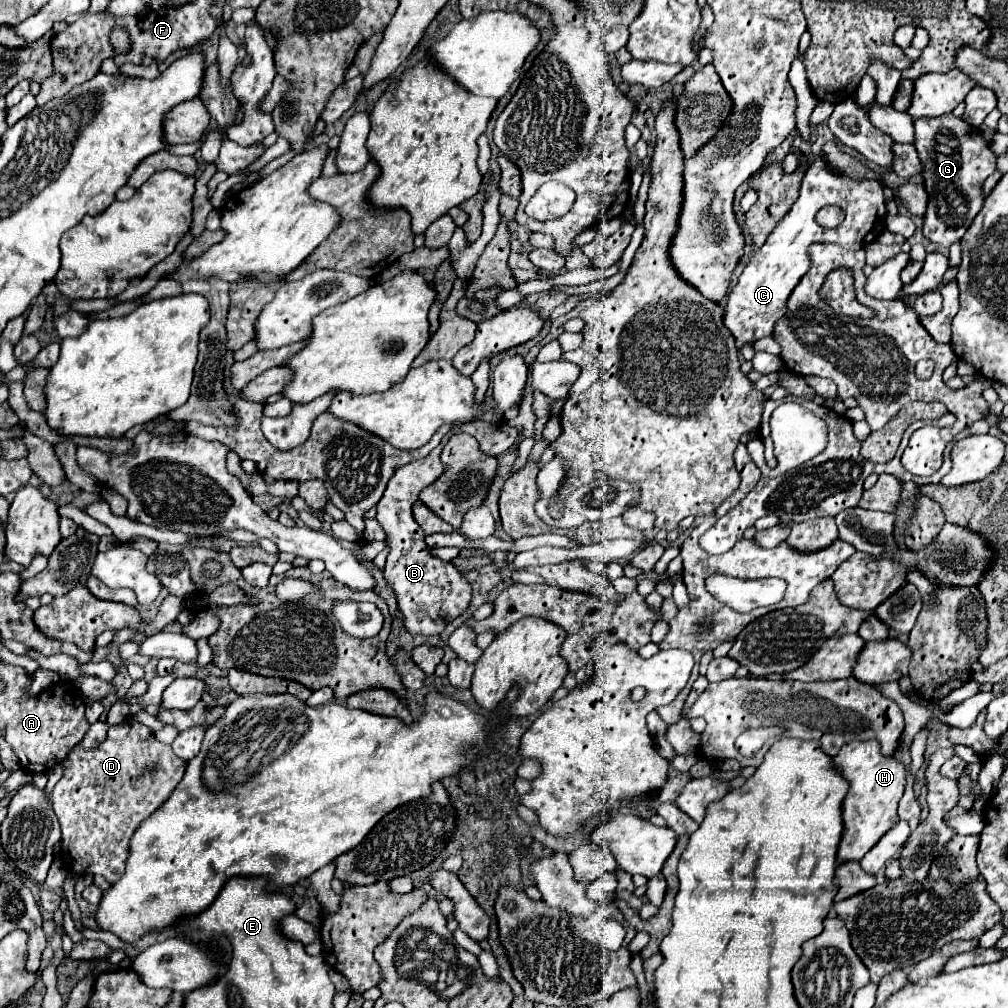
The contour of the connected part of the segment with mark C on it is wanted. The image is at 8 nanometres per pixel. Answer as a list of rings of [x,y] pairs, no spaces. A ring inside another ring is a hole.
[[[819,156],[811,166],[809,170],[805,172],[805,178],[803,178],[803,184],[801,184],[801,194],[797,198],[797,202],[793,204],[793,208],[789,210],[789,214],[783,216],[783,220],[775,226],[775,230],[769,234],[767,242],[761,246],[759,252],[753,254],[753,258],[749,260],[749,264],[745,266],[743,274],[739,276],[739,282],[735,284],[735,288],[731,290],[729,294],[729,302],[727,302],[727,312],[725,312],[725,326],[731,330],[731,334],[735,336],[735,342],[737,342],[737,348],[741,348],[745,342],[749,340],[759,340],[763,336],[771,336],[773,332],[773,326],[775,322],[785,314],[787,310],[787,298],[789,294],[793,292],[793,288],[799,284],[799,280],[803,278],[803,274],[809,270],[809,246],[813,244],[837,244],[845,250],[859,250],[859,248],[865,248],[867,244],[871,244],[873,240],[877,240],[877,236],[885,230],[885,216],[887,210],[885,210],[885,198],[883,198],[883,184],[879,180],[873,180],[873,178],[857,178],[853,180],[851,176],[845,176],[845,174],[839,174],[837,170],[833,170],[825,156]],[[827,204],[833,204],[833,206],[841,206],[843,210],[847,210],[845,214],[845,220],[841,222],[841,226],[837,228],[829,228],[825,230],[823,226],[817,224],[815,220],[815,214],[827,206]]]

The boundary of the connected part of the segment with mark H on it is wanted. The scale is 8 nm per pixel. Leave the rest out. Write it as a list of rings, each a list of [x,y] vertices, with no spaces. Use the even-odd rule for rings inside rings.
[[[877,740],[847,742],[833,762],[851,784],[843,802],[845,834],[839,844],[837,860],[861,860],[879,842],[879,838],[899,822],[897,804],[905,792],[905,764],[895,756],[881,754],[881,744]]]

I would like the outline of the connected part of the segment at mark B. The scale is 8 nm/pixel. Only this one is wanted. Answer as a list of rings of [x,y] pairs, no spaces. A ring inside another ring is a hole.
[[[445,436],[429,456],[397,468],[383,492],[381,502],[377,504],[377,522],[383,526],[387,534],[385,542],[389,544],[383,576],[395,592],[399,612],[403,614],[403,628],[413,636],[439,636],[445,626],[461,616],[471,604],[469,580],[451,562],[443,562],[431,554],[431,548],[425,546],[425,532],[411,514],[411,506],[415,504],[419,492],[437,480],[443,472],[439,456],[447,440],[449,436]]]

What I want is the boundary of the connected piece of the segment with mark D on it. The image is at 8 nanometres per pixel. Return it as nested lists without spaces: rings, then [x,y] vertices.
[[[127,718],[121,724],[109,726],[105,742],[97,744],[93,750],[75,746],[63,764],[63,778],[55,784],[51,792],[53,810],[59,818],[63,832],[63,860],[71,874],[83,876],[103,876],[109,884],[115,884],[121,874],[125,874],[125,862],[129,856],[129,842],[137,832],[139,824],[151,816],[175,790],[185,774],[185,762],[177,758],[169,744],[155,740],[153,732],[141,724],[137,718]]]

